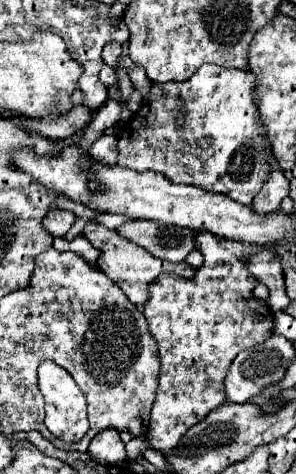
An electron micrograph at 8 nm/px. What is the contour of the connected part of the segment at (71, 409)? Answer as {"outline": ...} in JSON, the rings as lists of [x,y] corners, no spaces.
{"outline":[[[42,361],[38,367],[38,381],[40,391],[46,399],[46,425],[54,437],[60,437],[64,441],[76,441],[88,431],[88,419],[86,419],[86,399],[74,379],[58,367],[54,361]]]}

